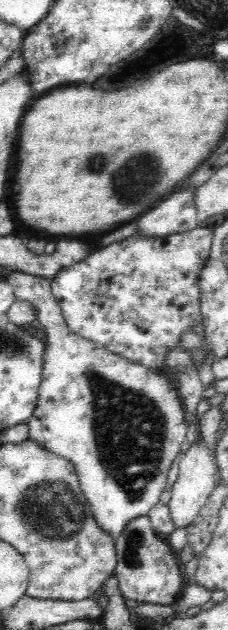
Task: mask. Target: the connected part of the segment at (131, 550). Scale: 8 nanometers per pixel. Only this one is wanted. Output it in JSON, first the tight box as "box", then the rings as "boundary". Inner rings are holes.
{"box":[114,515,186,606],"boundary":[[[149,515],[133,518],[125,524],[123,533],[115,538],[117,564],[114,573],[125,599],[132,599],[137,603],[171,606],[177,602],[186,585],[183,566],[179,557],[156,534]]]}

